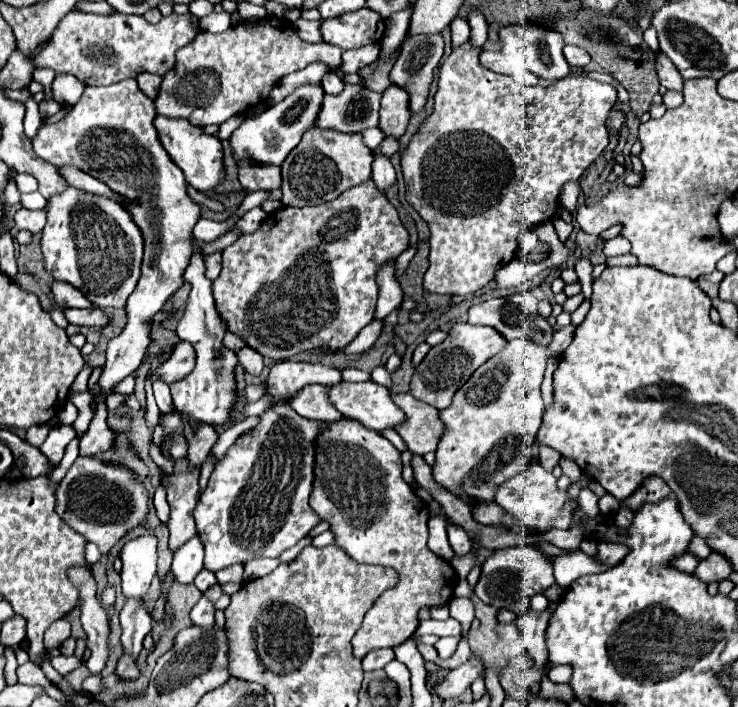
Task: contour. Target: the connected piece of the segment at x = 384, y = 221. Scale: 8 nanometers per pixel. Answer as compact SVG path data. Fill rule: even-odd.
M367 180L367 182L359 184L359 186L353 186L353 188L345 190L333 202L323 202L319 206L309 206L309 208L283 206L283 208L275 210L273 214L269 214L257 232L239 236L231 246L227 246L223 250L223 270L221 270L219 278L213 282L215 308L217 308L219 316L227 322L229 330L233 334L237 334L239 338L243 338L249 348L257 350L265 358L285 360L285 358L291 358L291 356L295 356L299 352L307 352L307 350L313 350L313 348L333 348L333 350L337 350L337 348L347 346L369 322L373 322L375 304L377 304L375 272L385 260L397 258L407 246L409 246L409 234L407 234L407 230L403 228L403 224L399 220L397 208L387 200L387 196L383 192L379 192L379 188L375 188L373 180Z

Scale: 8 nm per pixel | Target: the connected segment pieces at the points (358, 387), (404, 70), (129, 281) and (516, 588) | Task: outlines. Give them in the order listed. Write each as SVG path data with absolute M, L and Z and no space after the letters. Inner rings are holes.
M339 382L325 388L333 408L375 432L395 428L399 422L403 422L403 412L391 402L385 386L375 382Z
M415 34L405 40L401 54L389 72L389 78L393 84L403 86L411 94L411 112L419 112L425 106L429 86L433 82L433 70L441 56L441 34Z
M67 188L47 202L41 252L45 270L55 280L77 288L97 308L125 308L141 274L143 236L117 202Z
M511 546L505 550L495 550L481 570L483 572L475 586L475 594L479 600L495 608L511 610L519 598L531 598L533 594L539 594L555 584L551 562L535 546Z

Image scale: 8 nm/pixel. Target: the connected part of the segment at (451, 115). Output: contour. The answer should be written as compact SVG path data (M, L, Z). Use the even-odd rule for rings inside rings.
M469 42L457 48L441 66L439 72L439 82L437 82L437 94L435 94L435 104L433 112L423 120L419 130L413 134L409 146L401 154L401 166L403 166L403 178L405 178L405 188L407 188L407 202L419 212L419 216L429 224L431 230L431 254L429 254L429 270L425 272L425 290L435 292L435 294L449 294L449 296L467 296L483 286L487 286L491 280L495 280L497 270L501 270L505 264L509 264L515 258L517 252L517 236L523 232L523 228L533 228L539 226L547 220L553 220L557 214L559 204L559 194L563 190L563 184L577 180L587 166L591 166L607 148L609 144L609 132L605 128L605 120L609 110L613 108L617 100L617 90L611 84L597 82L585 76L567 76L551 86L521 86L517 84L511 76L505 74L495 74L487 70L485 66L479 64L479 52L477 48L471 48Z

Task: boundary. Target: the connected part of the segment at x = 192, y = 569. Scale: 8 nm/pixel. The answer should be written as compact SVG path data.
M197 536L187 540L181 548L173 552L173 564L171 572L177 582L189 584L203 568L203 542L199 542Z

